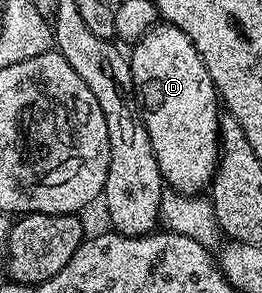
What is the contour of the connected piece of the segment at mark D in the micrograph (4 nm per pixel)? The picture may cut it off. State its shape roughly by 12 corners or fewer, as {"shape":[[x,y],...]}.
{"shape":[[160,21],[131,48],[158,169],[199,196],[216,176],[216,86]]}

